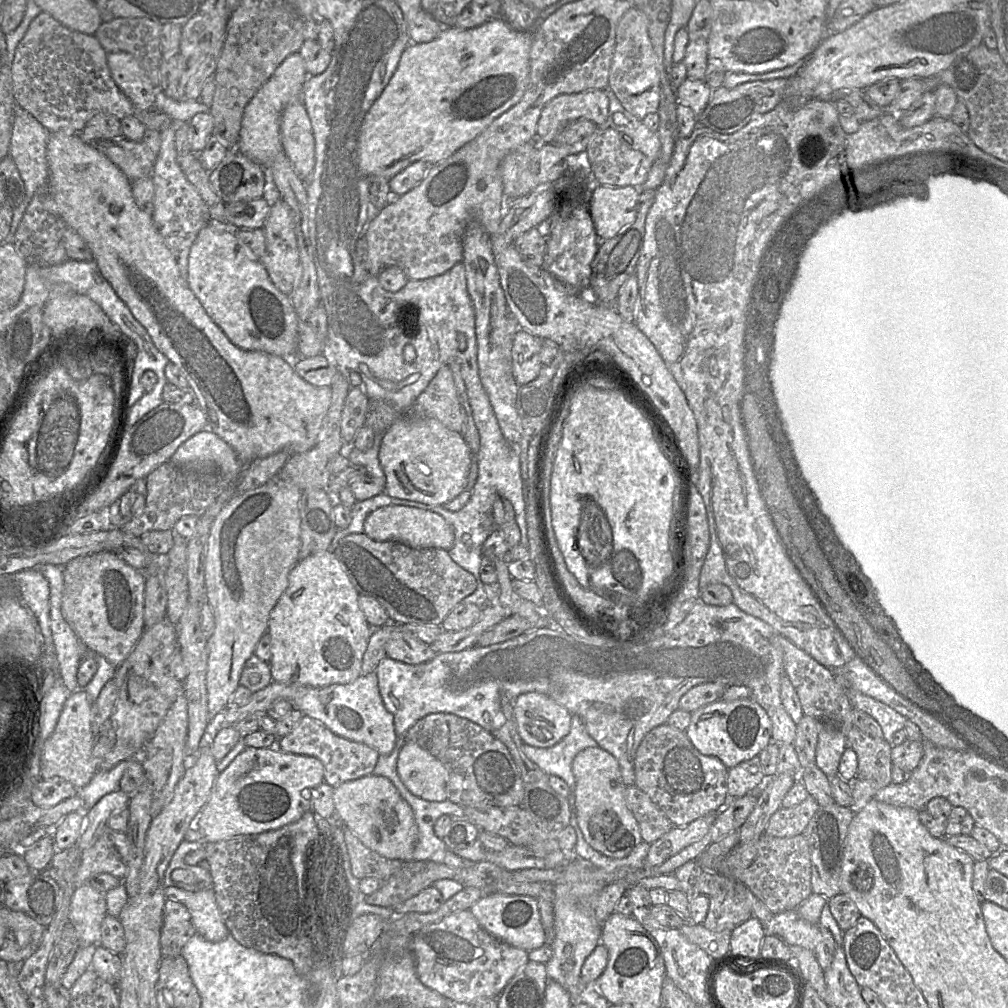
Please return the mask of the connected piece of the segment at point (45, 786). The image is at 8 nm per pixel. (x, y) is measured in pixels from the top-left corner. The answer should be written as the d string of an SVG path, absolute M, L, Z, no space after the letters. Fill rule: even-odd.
M54 777L48 780L41 779L35 783L31 801L38 807L53 807L77 794L78 789L72 783L60 777Z

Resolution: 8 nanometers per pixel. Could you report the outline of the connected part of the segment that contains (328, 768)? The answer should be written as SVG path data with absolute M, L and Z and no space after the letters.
M303 715L289 734L278 739L278 749L318 758L324 765L324 782L332 787L372 774L380 756L374 748L343 738L308 715Z

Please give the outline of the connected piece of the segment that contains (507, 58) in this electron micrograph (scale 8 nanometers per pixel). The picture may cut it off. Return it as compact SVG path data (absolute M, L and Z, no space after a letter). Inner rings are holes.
M497 16L473 28L459 29L454 26L443 27L440 33L429 42L410 42L403 51L393 76L366 113L361 125L358 139L358 165L361 173L367 177L368 180L370 177L383 177L389 180L415 161L423 161L430 165L437 164L475 139L498 116L517 104L523 97L530 71L530 49L532 40L533 31L514 30L500 16Z

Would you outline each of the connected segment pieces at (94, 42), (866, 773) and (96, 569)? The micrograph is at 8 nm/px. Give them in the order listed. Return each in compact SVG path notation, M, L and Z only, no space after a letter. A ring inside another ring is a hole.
M41 11L30 23L19 42L11 65L13 94L16 103L30 113L51 133L80 133L86 123L97 113L114 115L120 121L135 116L147 128L162 131L172 124L171 118L156 108L140 110L119 89L112 78L107 62L107 52L95 35L88 35L63 26L47 12Z
M854 726L849 731L846 738L847 747L856 753L858 759L856 779L860 781L875 781L881 785L882 789L892 784L892 746L884 739L874 740Z
M98 552L77 557L63 567L62 616L91 652L105 657L118 668L132 652L145 629L145 586L144 573L127 564L118 553Z

